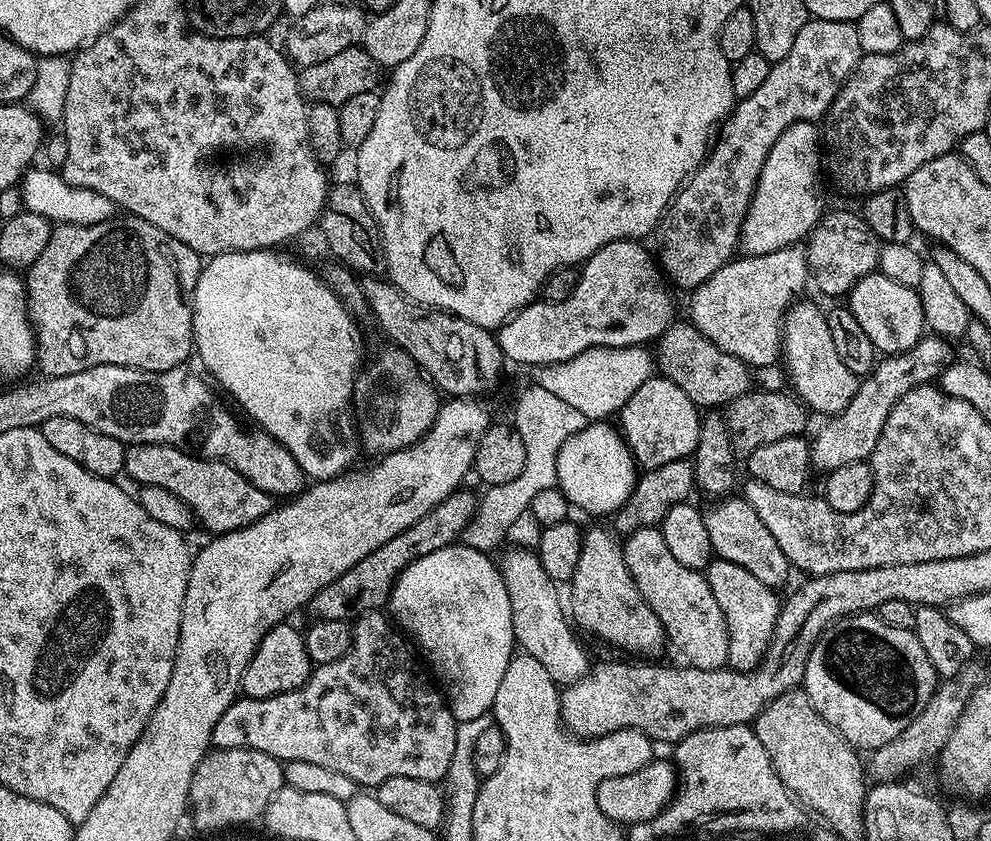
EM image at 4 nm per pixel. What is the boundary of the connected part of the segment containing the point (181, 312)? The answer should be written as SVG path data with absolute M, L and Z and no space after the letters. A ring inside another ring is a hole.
M113 219L98 226L61 224L52 233L38 262L26 272L28 313L36 329L36 362L45 377L78 374L103 364L165 372L181 367L194 352L192 296L202 271L201 261L178 238L148 220Z

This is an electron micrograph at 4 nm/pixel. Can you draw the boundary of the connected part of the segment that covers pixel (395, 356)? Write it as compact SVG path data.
M388 346L382 359L369 369L367 367L358 382L361 439L366 440L367 450L373 452L376 458L410 448L428 435L433 421L440 414L441 405L441 393L422 371L420 365L415 364L404 349Z

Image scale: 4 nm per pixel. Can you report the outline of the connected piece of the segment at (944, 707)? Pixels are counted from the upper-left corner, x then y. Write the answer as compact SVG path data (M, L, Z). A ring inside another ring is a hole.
M945 679L932 695L926 710L918 714L918 718L910 722L910 726L906 726L906 730L902 730L902 734L894 738L894 742L886 742L886 746L871 753L870 776L873 781L899 781L907 772L914 771L919 764L924 764L927 760L935 761L939 757L940 751L946 746L950 734L959 723L960 716L963 715L964 708L970 703L970 697L974 692L974 684L964 679Z

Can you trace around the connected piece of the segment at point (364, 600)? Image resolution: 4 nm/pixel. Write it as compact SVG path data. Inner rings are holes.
M457 490L453 496L446 498L426 518L414 522L412 528L407 528L402 534L390 538L378 550L374 550L362 562L358 562L346 574L342 574L330 586L326 586L312 599L310 608L321 620L347 620L355 622L367 612L383 609L391 601L392 588L396 580L410 567L414 561L432 552L442 552L451 549L465 535L468 526L476 516L478 496L472 492Z

